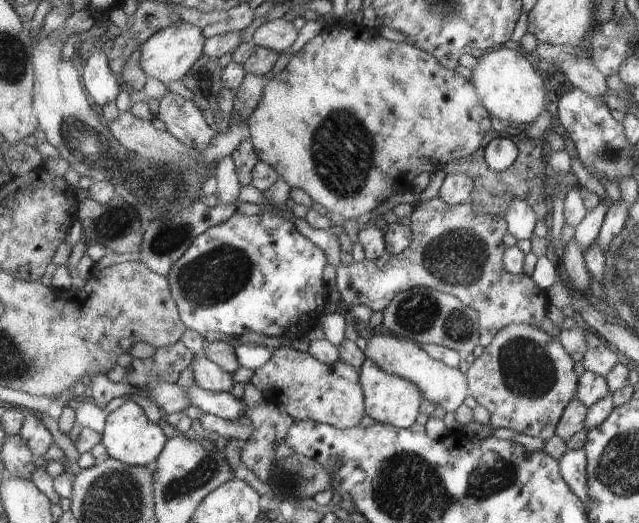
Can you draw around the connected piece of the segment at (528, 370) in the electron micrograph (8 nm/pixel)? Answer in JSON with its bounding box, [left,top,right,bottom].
[465,323,579,441]

